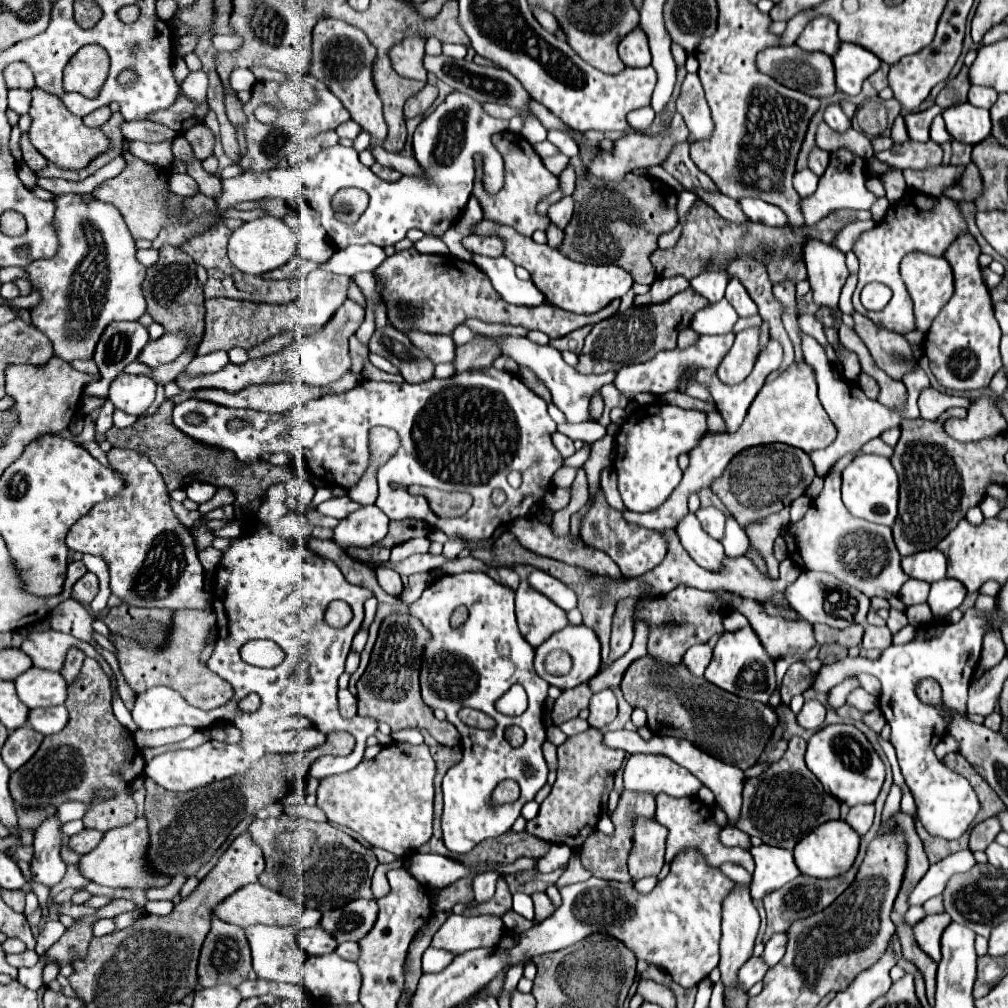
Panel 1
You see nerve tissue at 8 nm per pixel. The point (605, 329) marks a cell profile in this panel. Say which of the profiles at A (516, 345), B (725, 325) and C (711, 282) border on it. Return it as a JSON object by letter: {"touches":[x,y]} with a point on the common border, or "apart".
{"A":{"touches":[593,373]},"B":{"touches":[697,312]},"C":{"touches":[700,294]}}

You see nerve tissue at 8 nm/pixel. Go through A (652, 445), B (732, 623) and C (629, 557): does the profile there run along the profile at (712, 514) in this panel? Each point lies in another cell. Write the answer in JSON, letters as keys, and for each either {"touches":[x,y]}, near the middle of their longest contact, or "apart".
{"A":"apart","B":"apart","C":"apart"}

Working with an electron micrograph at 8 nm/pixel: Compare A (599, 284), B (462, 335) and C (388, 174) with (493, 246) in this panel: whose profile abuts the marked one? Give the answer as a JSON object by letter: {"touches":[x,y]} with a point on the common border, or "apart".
{"A":{"touches":[497,235]},"B":"apart","C":"apart"}

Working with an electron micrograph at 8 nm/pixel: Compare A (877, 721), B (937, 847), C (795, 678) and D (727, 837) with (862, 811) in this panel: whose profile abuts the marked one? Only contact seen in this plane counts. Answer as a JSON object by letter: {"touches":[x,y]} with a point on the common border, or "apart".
{"A":"apart","B":"apart","C":"apart","D":"apart"}

